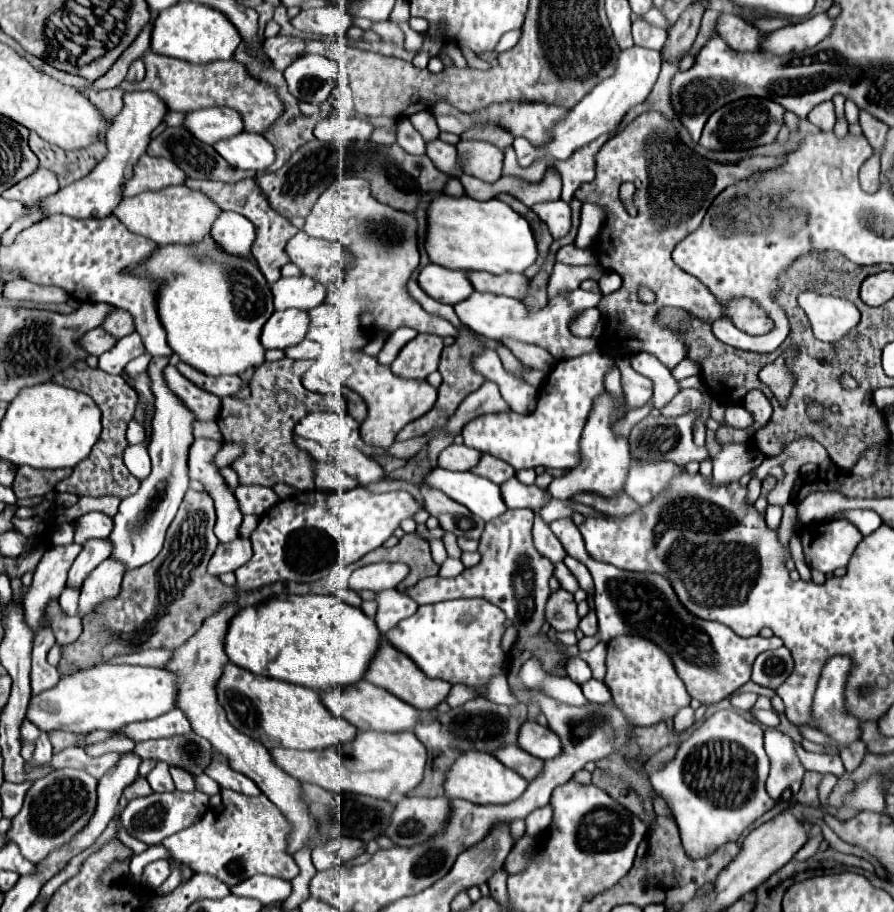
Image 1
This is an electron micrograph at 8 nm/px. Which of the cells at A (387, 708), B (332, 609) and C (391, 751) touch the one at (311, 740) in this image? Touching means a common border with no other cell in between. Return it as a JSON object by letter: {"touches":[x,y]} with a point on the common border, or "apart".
{"A":{"touches":[336,715]},"B":{"touches":[274,678]},"C":{"touches":[315,749]}}

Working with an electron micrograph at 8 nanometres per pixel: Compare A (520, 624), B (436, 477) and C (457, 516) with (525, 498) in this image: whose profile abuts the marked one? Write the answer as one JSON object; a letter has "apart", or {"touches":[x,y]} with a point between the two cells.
{"A":{"touches":[521,508]},"B":{"touches":[502,497]},"C":"apart"}

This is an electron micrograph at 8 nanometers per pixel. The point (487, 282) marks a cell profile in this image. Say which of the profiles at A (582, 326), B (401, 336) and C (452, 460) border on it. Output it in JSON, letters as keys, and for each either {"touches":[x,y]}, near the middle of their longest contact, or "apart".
{"A":"apart","B":"apart","C":"apart"}

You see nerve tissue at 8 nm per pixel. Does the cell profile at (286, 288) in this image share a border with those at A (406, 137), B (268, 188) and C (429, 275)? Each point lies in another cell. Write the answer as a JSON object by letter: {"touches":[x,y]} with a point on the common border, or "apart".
{"A":"apart","B":"apart","C":"apart"}

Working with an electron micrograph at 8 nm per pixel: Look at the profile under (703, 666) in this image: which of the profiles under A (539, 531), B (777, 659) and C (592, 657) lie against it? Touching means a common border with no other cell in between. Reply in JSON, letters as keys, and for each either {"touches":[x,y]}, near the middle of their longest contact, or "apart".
{"A":{"touches":[558,539]},"B":{"touches":[758,655]},"C":{"touches":[593,647]}}

